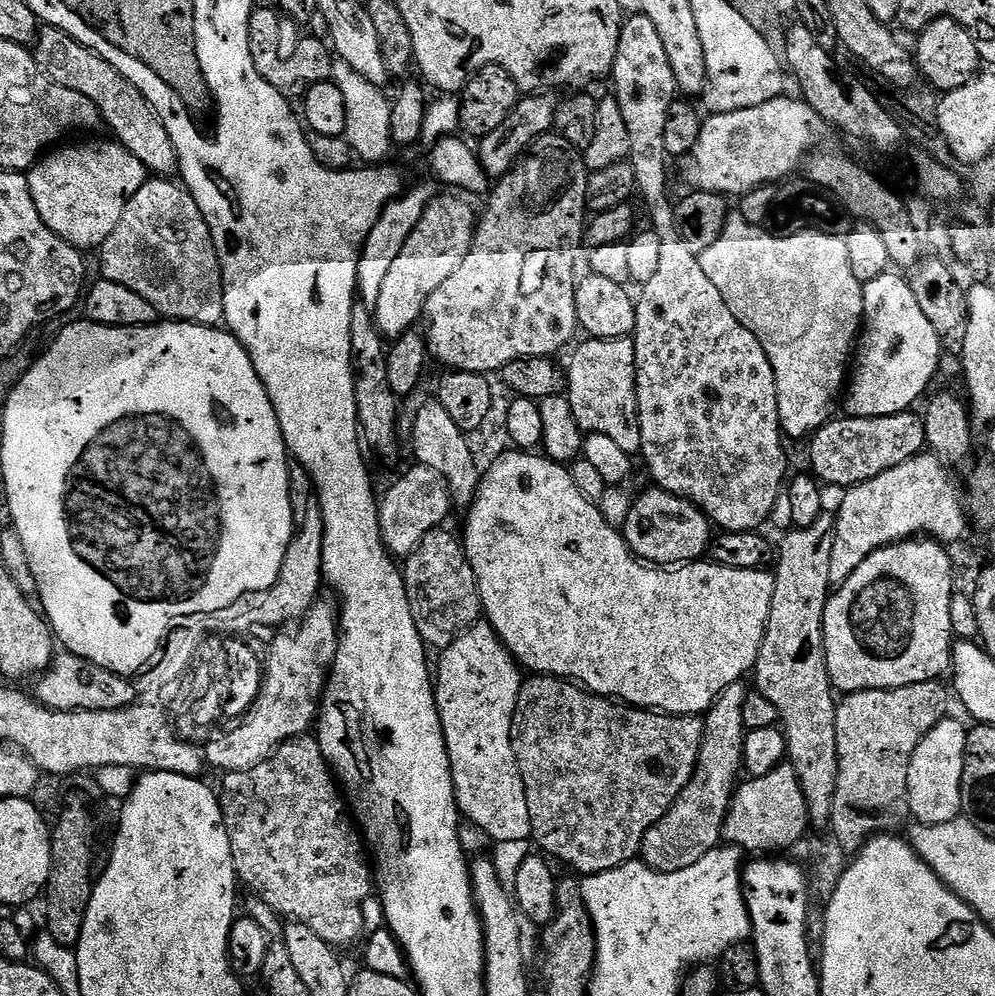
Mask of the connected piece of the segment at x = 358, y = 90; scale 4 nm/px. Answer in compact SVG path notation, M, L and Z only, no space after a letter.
M336 62L332 66L332 80L340 88L345 103L346 122L343 137L352 148L352 155L357 161L368 166L376 166L388 156L388 151L394 148L392 143L392 131L390 130L390 114L392 113L392 100L384 93L385 89L376 84L366 82L362 74L358 74L346 63Z

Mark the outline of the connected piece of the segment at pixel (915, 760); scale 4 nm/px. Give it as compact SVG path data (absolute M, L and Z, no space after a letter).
M946 718L918 742L918 750L914 750L910 762L910 774L908 775L908 801L912 811L911 819L922 824L941 824L957 819L961 815L960 803L962 802L962 774L964 773L964 756L968 753L967 727L963 728L953 718Z

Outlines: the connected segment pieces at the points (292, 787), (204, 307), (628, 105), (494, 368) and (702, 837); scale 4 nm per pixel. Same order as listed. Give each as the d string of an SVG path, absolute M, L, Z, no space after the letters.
M305 734L287 740L261 764L241 772L227 773L223 777L224 789L218 792L220 809L230 838L237 881L243 887L245 884L255 899L266 902L266 906L274 909L285 921L308 926L333 946L352 944L366 932L364 903L374 892L374 872L338 781L324 759L319 739L312 737L311 740L310 737Z
M150 178L142 190L138 190L138 194L126 202L126 210L122 210L122 222L114 226L114 234L110 234L110 238L106 238L106 242L98 249L103 279L118 282L118 286L126 286L126 290L134 290L134 294L142 294L142 298L154 306L157 314L168 320L223 325L224 279L210 226L206 226L206 218L202 218L202 210L198 210L198 202L194 202L188 189L179 183L171 184L170 181L168 178Z
M643 14L629 15L620 28L620 37L618 38L618 54L614 58L614 66L610 73L610 81L616 89L614 95L618 106L622 108L622 122L626 124L626 134L630 136L630 150L628 151L627 163L632 165L636 175L636 188L638 196L644 199L644 204L648 207L648 212L652 215L651 227L658 238L658 274L650 278L650 282L642 285L641 296L636 300L636 330L634 339L636 342L636 413L640 416L640 429L642 430L642 446L640 452L644 460L648 463L648 472L653 476L655 487L664 488L670 494L683 496L692 504L697 504L703 512L708 515L709 521L717 529L726 532L751 532L761 527L760 523L767 521L774 510L774 502L778 494L785 487L786 477L789 475L788 464L784 461L784 444L782 439L782 429L780 427L780 415L778 414L778 394L776 393L776 383L774 382L774 370L770 366L770 358L766 358L766 350L730 314L730 306L722 302L722 294L718 294L714 282L706 278L705 272L700 265L700 258L697 253L690 250L690 246L678 234L676 223L674 222L674 204L670 199L668 201L668 176L664 171L670 164L670 158L666 154L662 134L666 131L666 114L670 112L670 106L677 99L678 85L674 74L670 70L670 60L666 58L666 46L662 46L662 37L659 36L658 30L654 30L654 22L646 18Z
M559 134L540 137L534 148L535 151L517 160L516 165L509 172L495 181L494 187L487 197L489 200L488 205L484 208L484 216L482 212L476 225L476 236L472 240L472 248L462 261L462 266L458 266L458 270L454 270L454 274L450 274L450 278L446 278L446 282L442 282L442 286L438 286L438 290L434 290L434 294L430 294L430 298L424 303L422 320L423 323L428 323L428 328L426 327L428 355L435 363L437 360L438 363L445 364L443 366L445 369L458 372L496 374L515 360L538 358L539 356L555 357L557 355L555 352L562 351L568 343L571 345L577 339L577 337L575 338L576 332L578 333L576 323L576 286L578 283L576 251L579 250L580 244L582 248L582 241L586 236L586 186L590 173L584 167L581 149L573 148L572 143Z
M741 682L726 686L703 717L704 737L702 750L690 782L682 794L670 806L670 810L648 833L640 847L639 859L659 872L677 872L694 866L698 858L710 854L720 843L724 834L724 819L732 793L738 787L736 775L741 775L744 763L744 738L746 729L742 722L742 710L750 691Z

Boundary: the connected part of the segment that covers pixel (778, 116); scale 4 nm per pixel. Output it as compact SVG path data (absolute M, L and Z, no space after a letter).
M785 94L776 96L770 102L762 102L762 106L750 106L746 110L709 115L701 123L696 145L692 148L690 159L687 161L691 187L701 192L718 192L725 198L739 198L745 192L751 192L753 188L772 186L777 183L775 180L783 181L791 177L793 175L791 172L795 168L797 171L805 157L819 145L816 143L823 138L826 130L823 118L803 99L796 96L795 98L791 94Z

